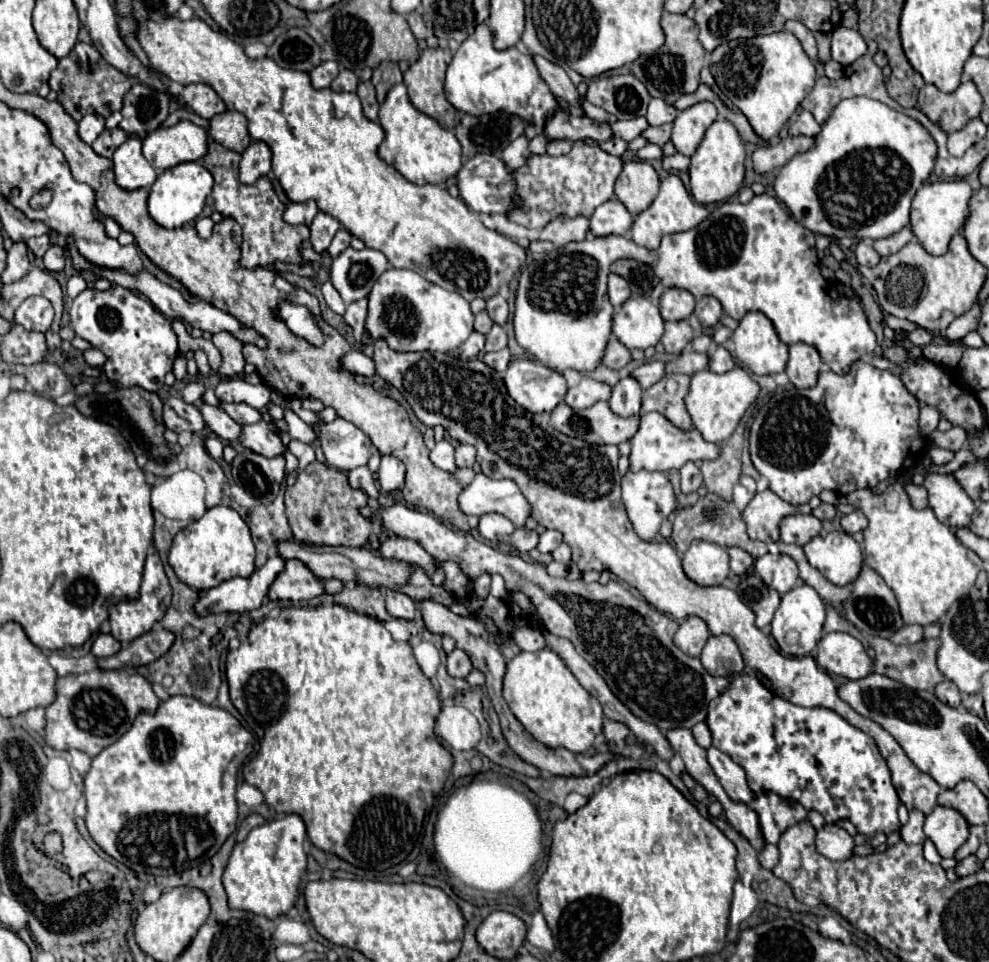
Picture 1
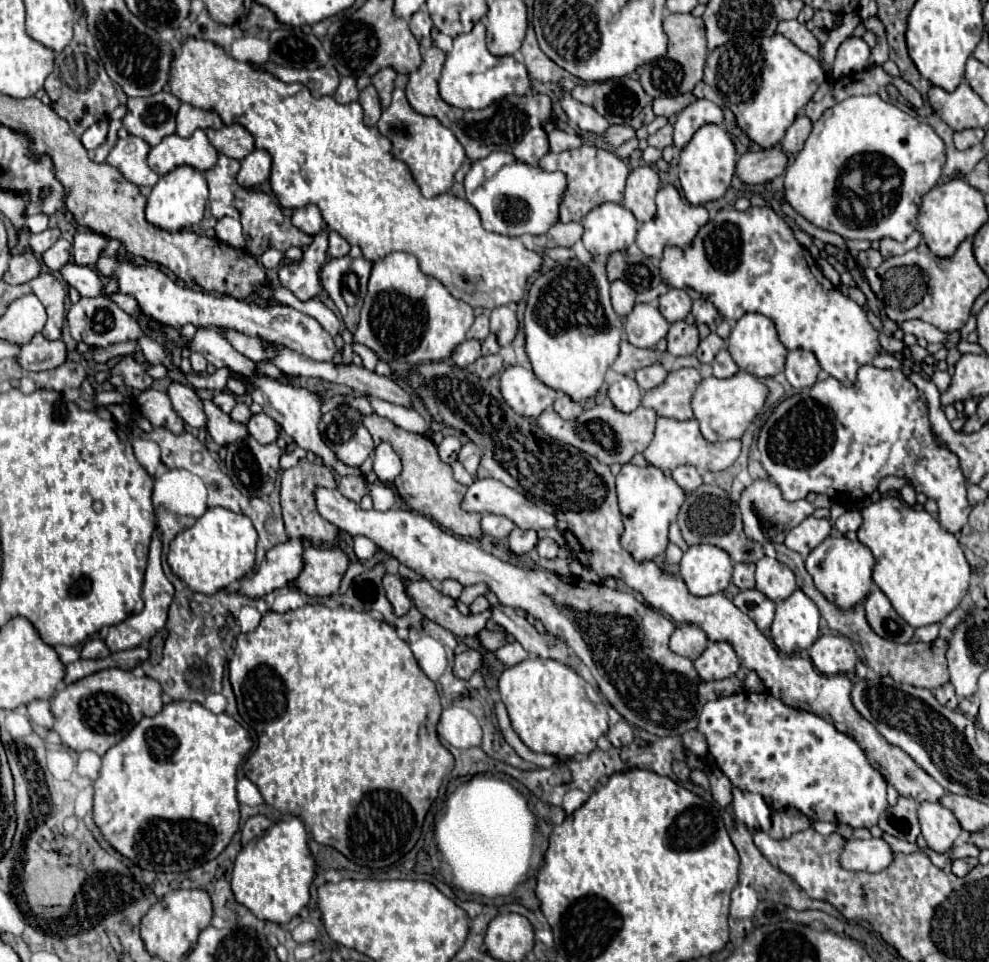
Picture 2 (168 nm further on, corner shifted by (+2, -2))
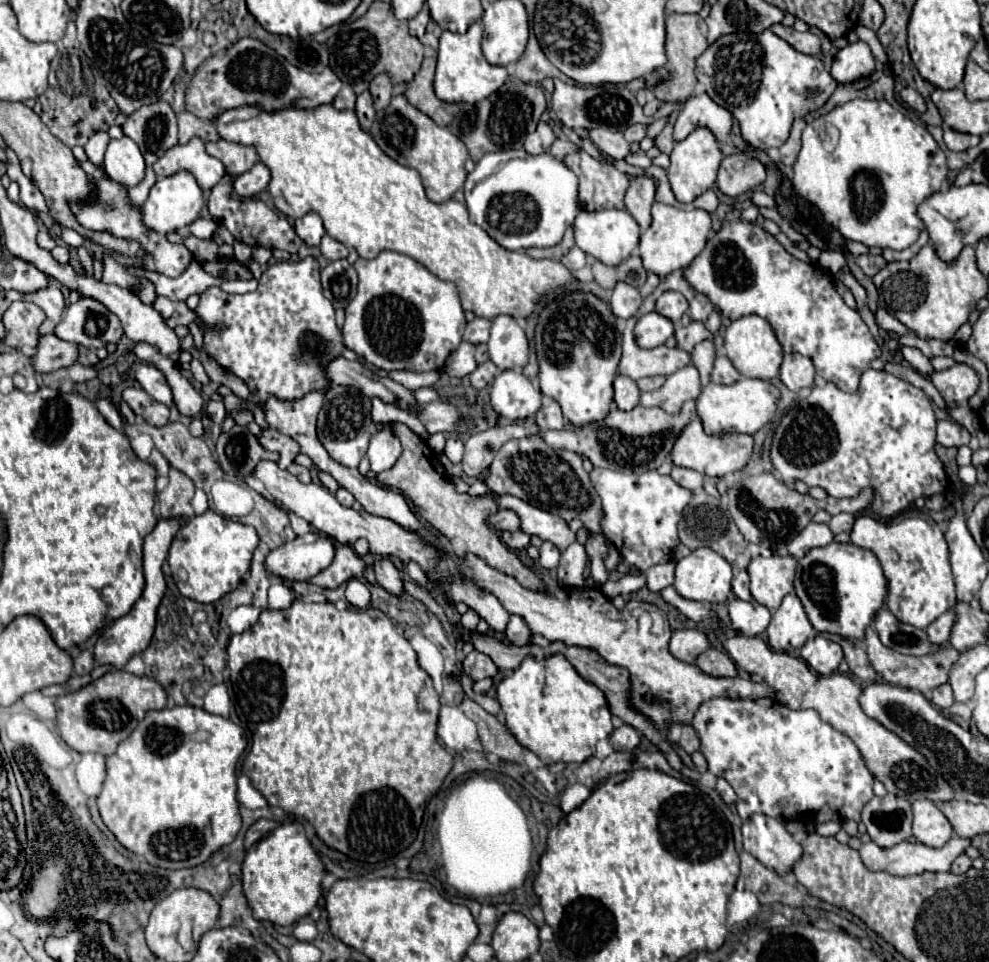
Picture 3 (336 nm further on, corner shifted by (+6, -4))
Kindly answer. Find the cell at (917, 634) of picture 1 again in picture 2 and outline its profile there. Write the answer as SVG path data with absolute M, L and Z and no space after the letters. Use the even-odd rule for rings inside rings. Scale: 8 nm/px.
M939 624L919 626L919 628L915 628L913 640L915 640L915 642L933 642L933 640L937 638L937 632L939 632Z

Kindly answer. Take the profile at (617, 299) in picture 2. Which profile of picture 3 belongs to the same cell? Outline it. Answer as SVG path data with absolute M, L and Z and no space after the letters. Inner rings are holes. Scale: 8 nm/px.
M619 282L615 288L613 288L613 296L611 296L611 308L613 308L613 314L617 318L631 318L637 314L639 306L641 306L643 298L639 294L637 288L633 288L631 284L625 284L625 282Z

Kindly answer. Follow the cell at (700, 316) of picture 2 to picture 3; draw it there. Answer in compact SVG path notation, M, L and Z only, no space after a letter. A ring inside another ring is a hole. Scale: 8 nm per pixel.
M695 294L695 298L689 304L689 316L691 320L707 320L707 316L715 310L715 306L709 302L709 298L705 294Z

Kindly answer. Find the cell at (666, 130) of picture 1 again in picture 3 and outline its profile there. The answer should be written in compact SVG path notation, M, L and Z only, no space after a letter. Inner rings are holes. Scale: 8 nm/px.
M667 124L667 126L663 128L663 132L655 138L655 146L657 146L663 154L671 154L673 144L675 144L675 140L673 140L673 124Z

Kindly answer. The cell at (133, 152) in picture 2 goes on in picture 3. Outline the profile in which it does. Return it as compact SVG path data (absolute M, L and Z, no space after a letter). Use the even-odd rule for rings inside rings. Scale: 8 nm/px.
M123 136L109 142L105 152L105 172L111 180L125 186L135 186L145 178L143 154L131 138Z

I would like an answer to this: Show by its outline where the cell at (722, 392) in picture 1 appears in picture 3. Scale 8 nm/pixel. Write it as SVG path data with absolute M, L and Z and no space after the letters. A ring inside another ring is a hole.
M741 378L731 386L709 382L703 388L701 396L697 398L697 414L703 420L703 428L707 434L727 434L727 432L755 434L773 420L779 398L781 398L779 388L767 380Z

